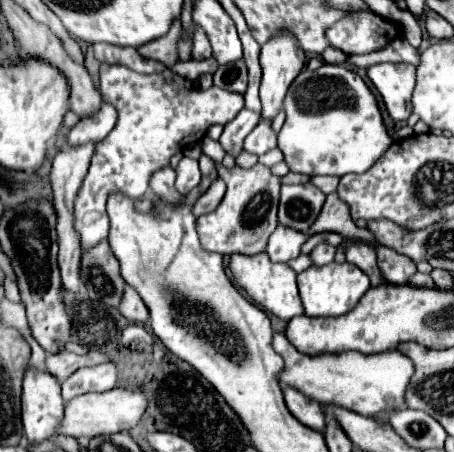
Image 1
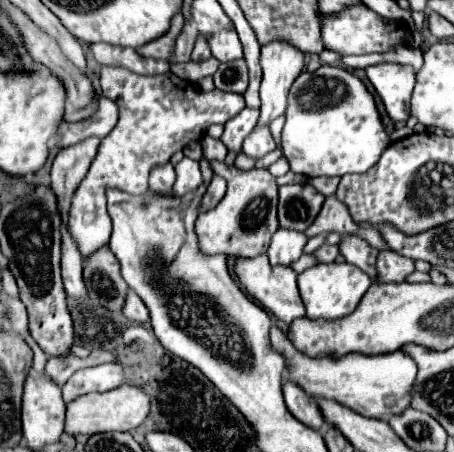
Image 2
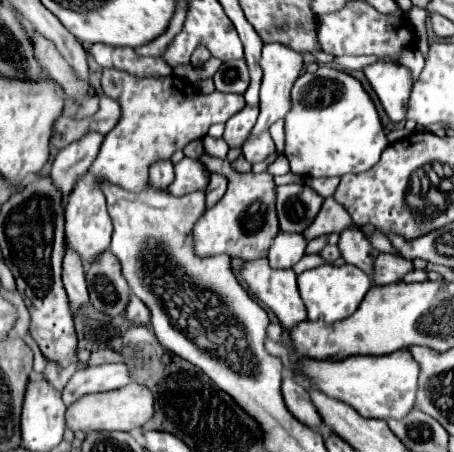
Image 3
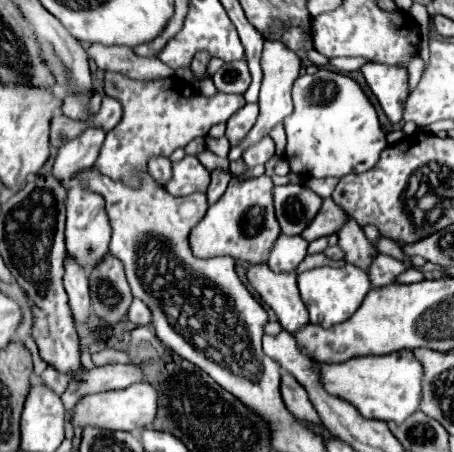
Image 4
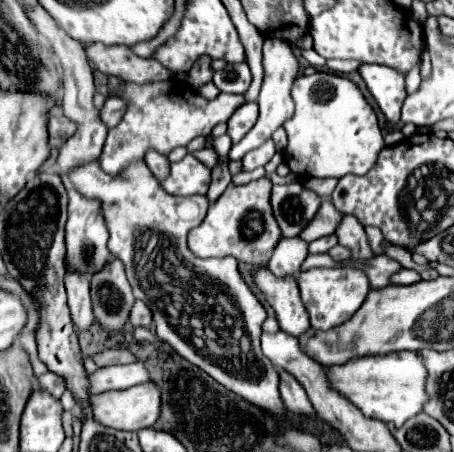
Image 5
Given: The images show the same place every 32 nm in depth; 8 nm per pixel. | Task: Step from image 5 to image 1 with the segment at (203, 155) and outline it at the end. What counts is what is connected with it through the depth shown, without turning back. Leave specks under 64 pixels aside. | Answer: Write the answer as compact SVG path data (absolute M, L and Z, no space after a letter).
M216 164L218 176L226 182L228 190L224 200L214 212L208 212L196 220L196 230L200 236L200 244L208 252L218 254L244 254L254 256L266 252L268 236L276 230L278 218L276 208L280 200L280 180L270 172L270 168L256 164L248 170L234 166L232 170Z

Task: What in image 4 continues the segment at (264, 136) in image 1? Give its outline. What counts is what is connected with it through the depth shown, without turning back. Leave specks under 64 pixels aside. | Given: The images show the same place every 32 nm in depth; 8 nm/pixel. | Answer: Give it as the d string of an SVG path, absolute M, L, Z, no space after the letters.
M266 136L262 142L244 152L244 162L248 168L254 168L258 164L266 164L272 156L274 156L274 142L270 136Z

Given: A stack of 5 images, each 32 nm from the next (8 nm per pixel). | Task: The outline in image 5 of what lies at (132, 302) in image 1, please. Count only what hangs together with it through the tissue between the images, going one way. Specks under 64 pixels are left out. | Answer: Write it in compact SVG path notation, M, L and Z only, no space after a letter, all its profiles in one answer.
M136 300L134 308L130 312L130 324L132 326L142 326L142 328L150 328L152 326L152 312L140 300Z

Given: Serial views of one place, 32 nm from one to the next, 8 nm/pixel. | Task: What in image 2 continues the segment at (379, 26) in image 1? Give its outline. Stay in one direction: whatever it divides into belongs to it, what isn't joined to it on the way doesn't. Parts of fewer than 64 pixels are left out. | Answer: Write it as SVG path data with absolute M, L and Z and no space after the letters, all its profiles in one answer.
M354 4L344 8L332 18L326 18L322 22L322 42L326 50L332 50L336 54L384 54L390 50L396 50L400 44L408 42L408 26L402 20L384 18L376 14L366 4Z

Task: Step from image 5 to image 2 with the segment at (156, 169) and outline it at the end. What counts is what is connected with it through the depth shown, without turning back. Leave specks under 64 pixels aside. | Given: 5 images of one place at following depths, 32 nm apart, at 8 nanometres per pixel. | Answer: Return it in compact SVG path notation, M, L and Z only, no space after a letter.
M172 164L156 166L150 172L150 190L156 194L172 194L172 184L176 180Z

